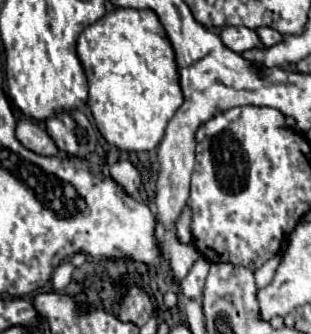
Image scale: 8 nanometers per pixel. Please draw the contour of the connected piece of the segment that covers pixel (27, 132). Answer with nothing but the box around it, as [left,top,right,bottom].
[16,120,58,156]

